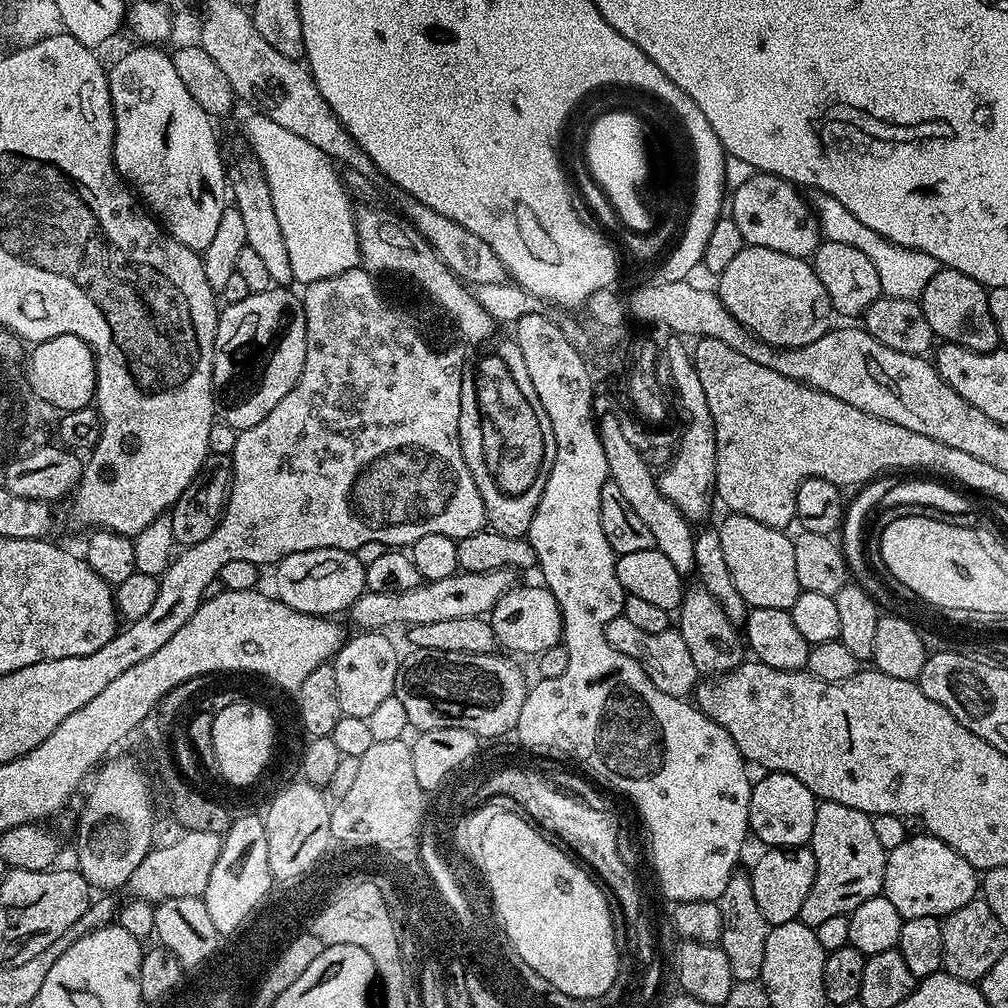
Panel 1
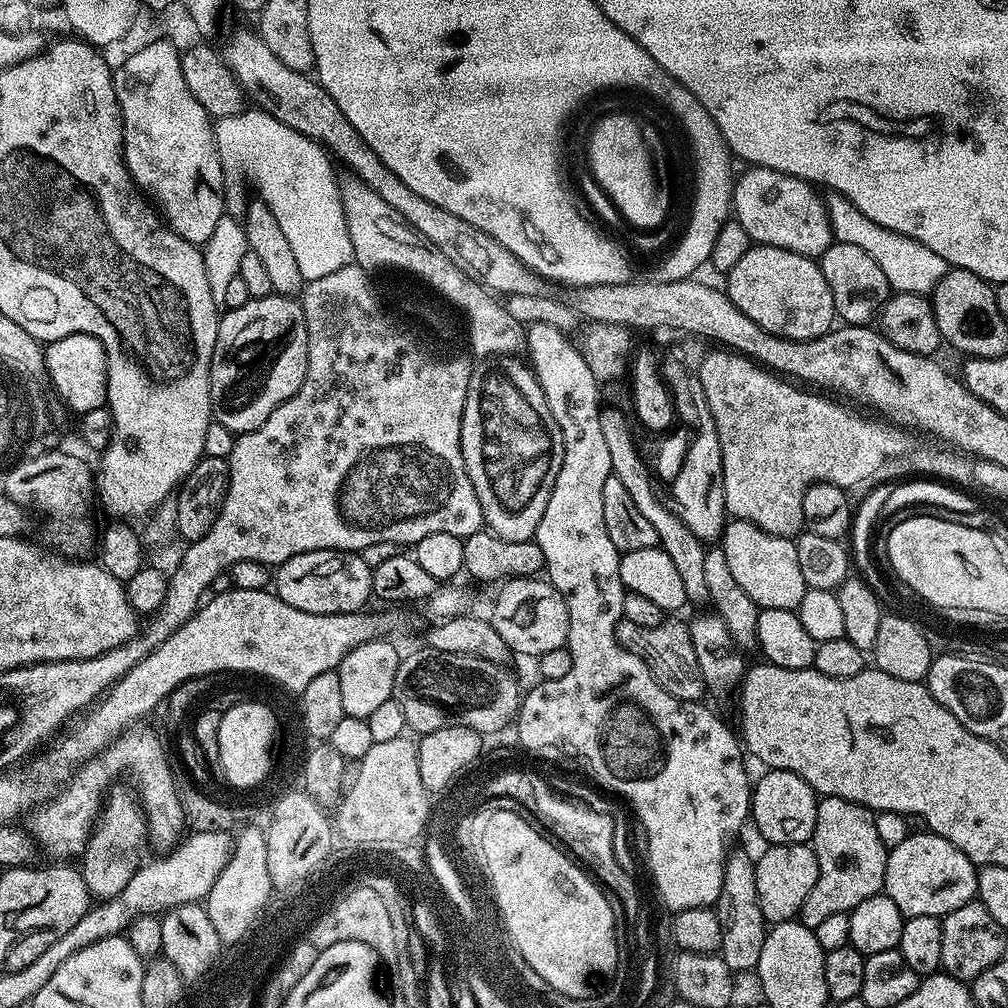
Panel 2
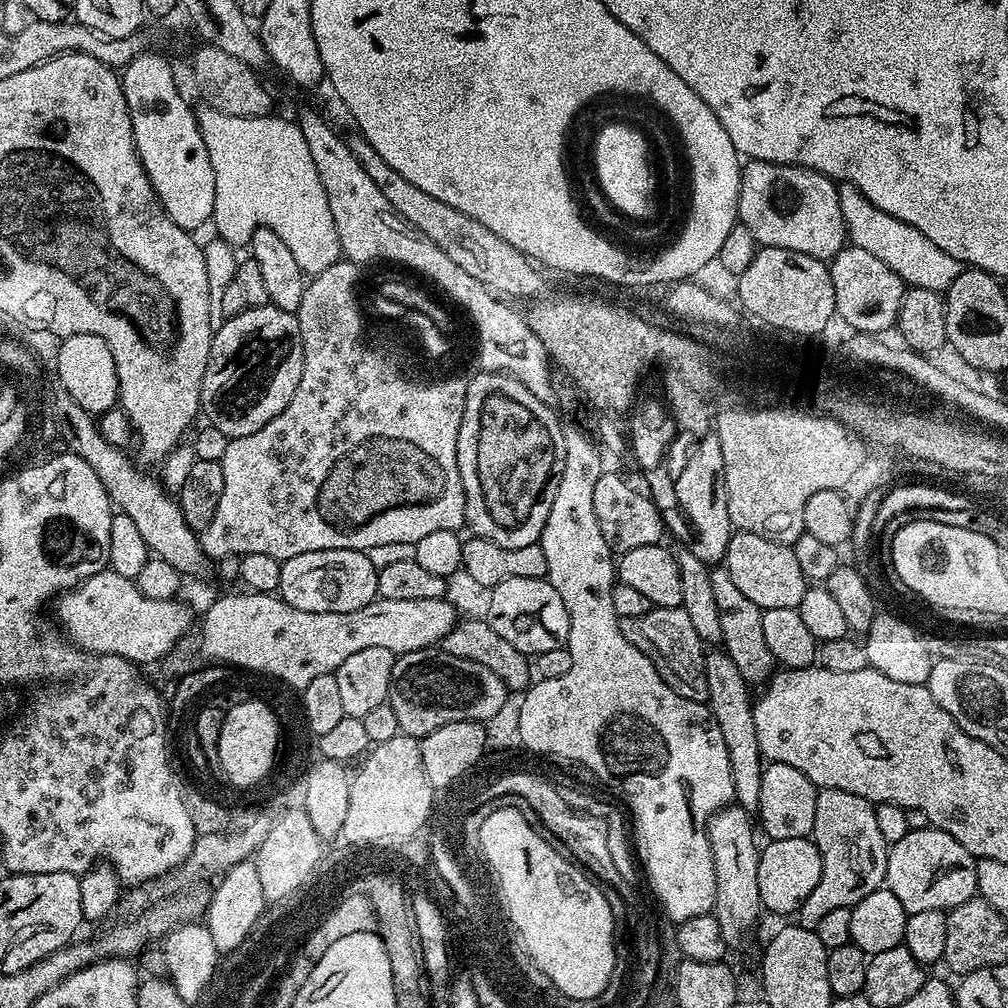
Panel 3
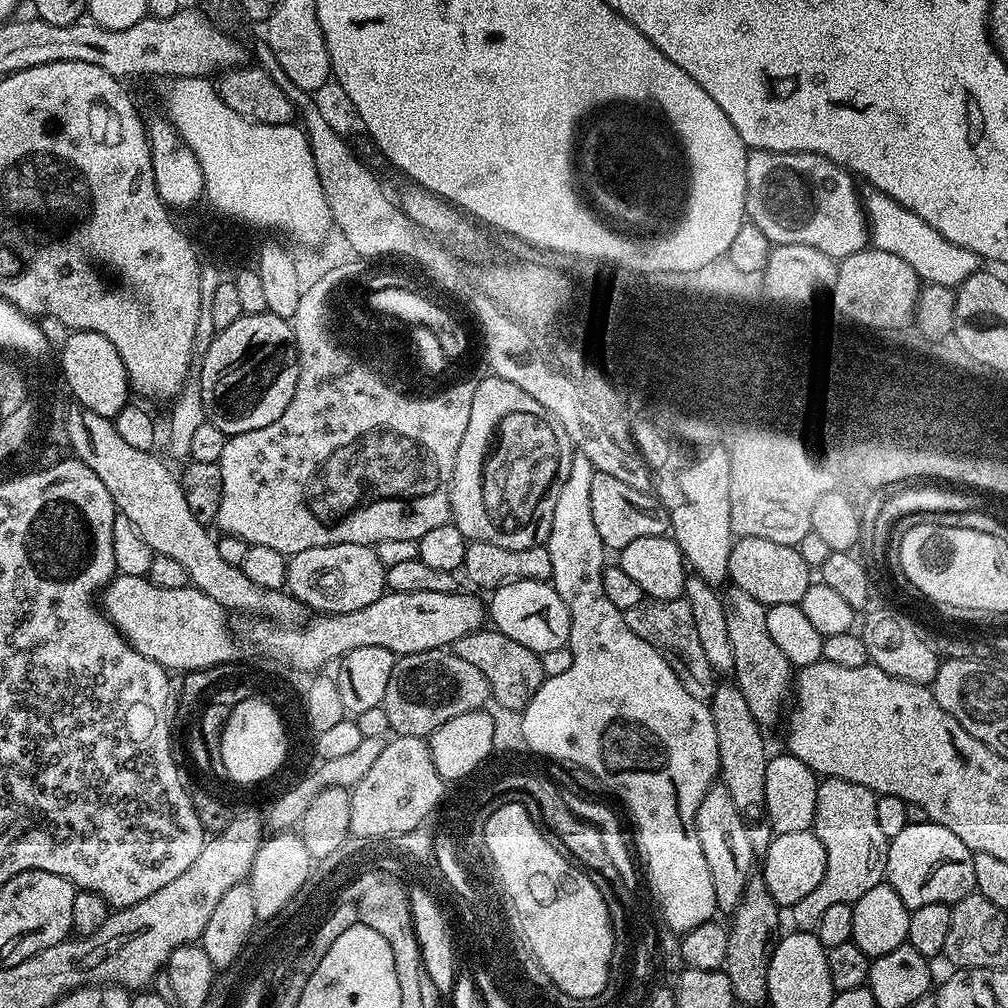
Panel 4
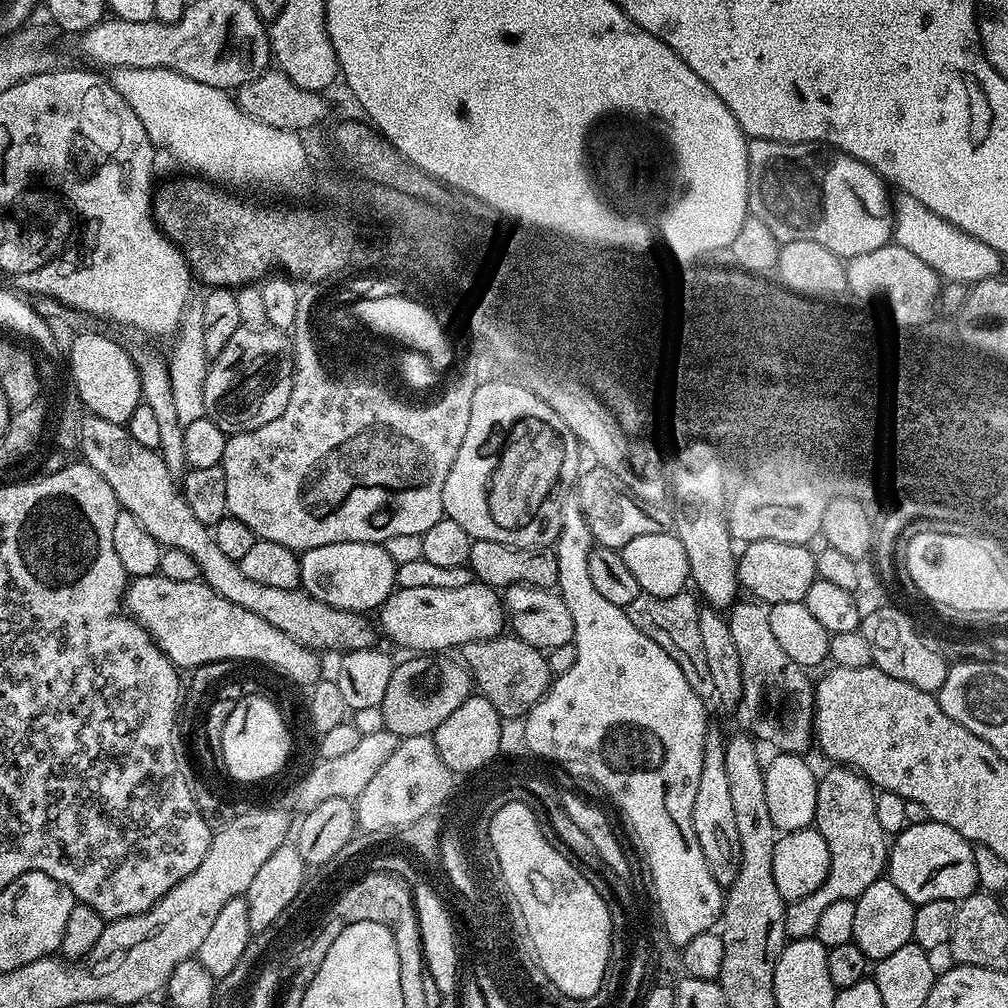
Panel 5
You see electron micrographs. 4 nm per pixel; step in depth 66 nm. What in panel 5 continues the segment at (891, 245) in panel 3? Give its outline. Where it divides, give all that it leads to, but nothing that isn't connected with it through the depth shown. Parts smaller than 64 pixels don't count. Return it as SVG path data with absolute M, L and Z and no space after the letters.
M901 195L899 199L894 204L895 243L910 250L914 258L933 268L940 275L941 281L971 286L980 280L991 280L1001 275L1002 257L999 252L986 246L986 242L978 242L978 238L966 234L946 218L934 214L929 208L919 204L913 196Z

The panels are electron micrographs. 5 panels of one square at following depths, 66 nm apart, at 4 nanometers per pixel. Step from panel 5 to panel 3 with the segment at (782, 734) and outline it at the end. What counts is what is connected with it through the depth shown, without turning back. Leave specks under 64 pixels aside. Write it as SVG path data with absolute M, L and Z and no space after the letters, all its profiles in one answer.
M723 566L712 568L710 587L714 589L714 598L718 602L718 616L722 621L723 651L728 652L730 658L734 658L738 671L742 673L742 678L746 678L748 685L763 685L772 679L777 662L770 652L770 646L766 644L766 637L762 631L762 609L750 602L750 598L746 598L742 590L738 590L734 578L730 578L727 568Z

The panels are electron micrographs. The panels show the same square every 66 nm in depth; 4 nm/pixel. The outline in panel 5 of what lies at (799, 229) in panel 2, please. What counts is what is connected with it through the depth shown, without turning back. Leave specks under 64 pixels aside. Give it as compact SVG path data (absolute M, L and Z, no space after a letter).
M748 141L748 210L779 242L818 242L835 256L870 254L894 236L889 185L866 162L823 144Z

